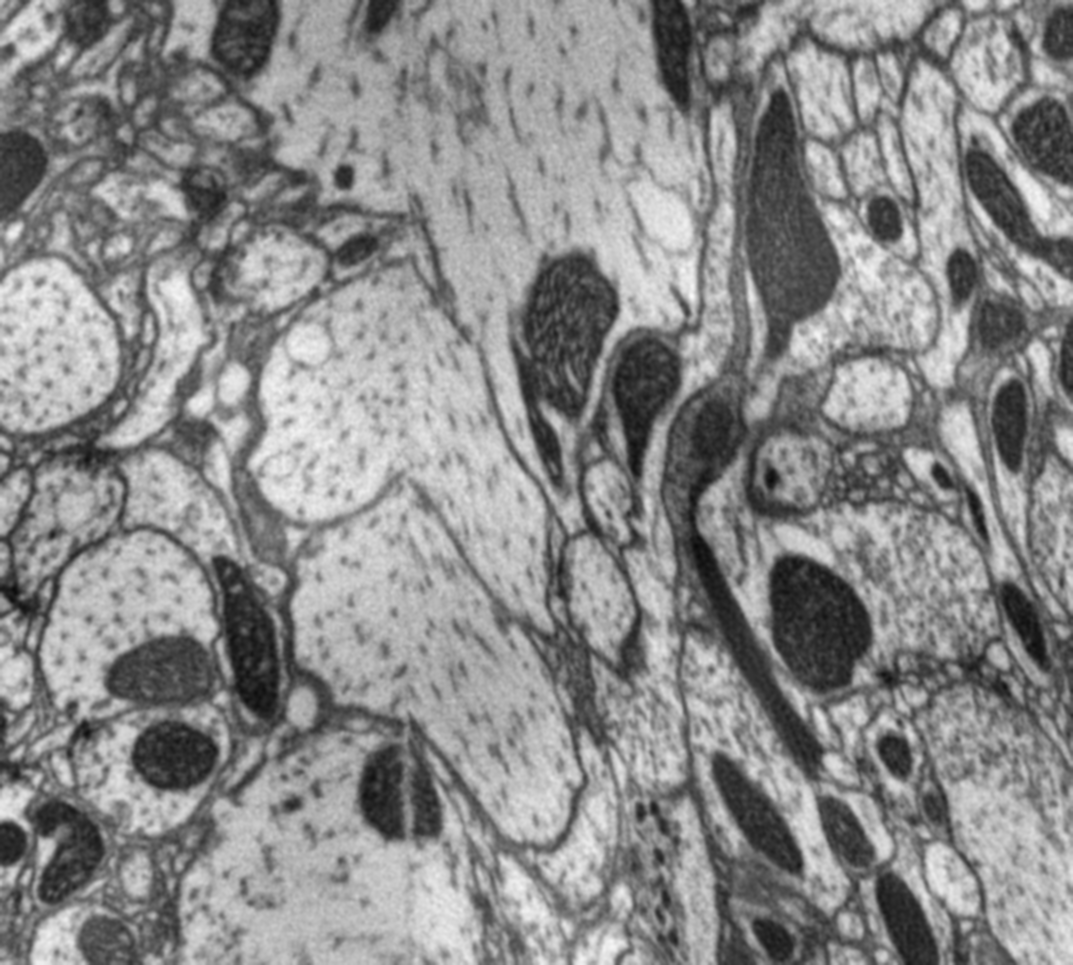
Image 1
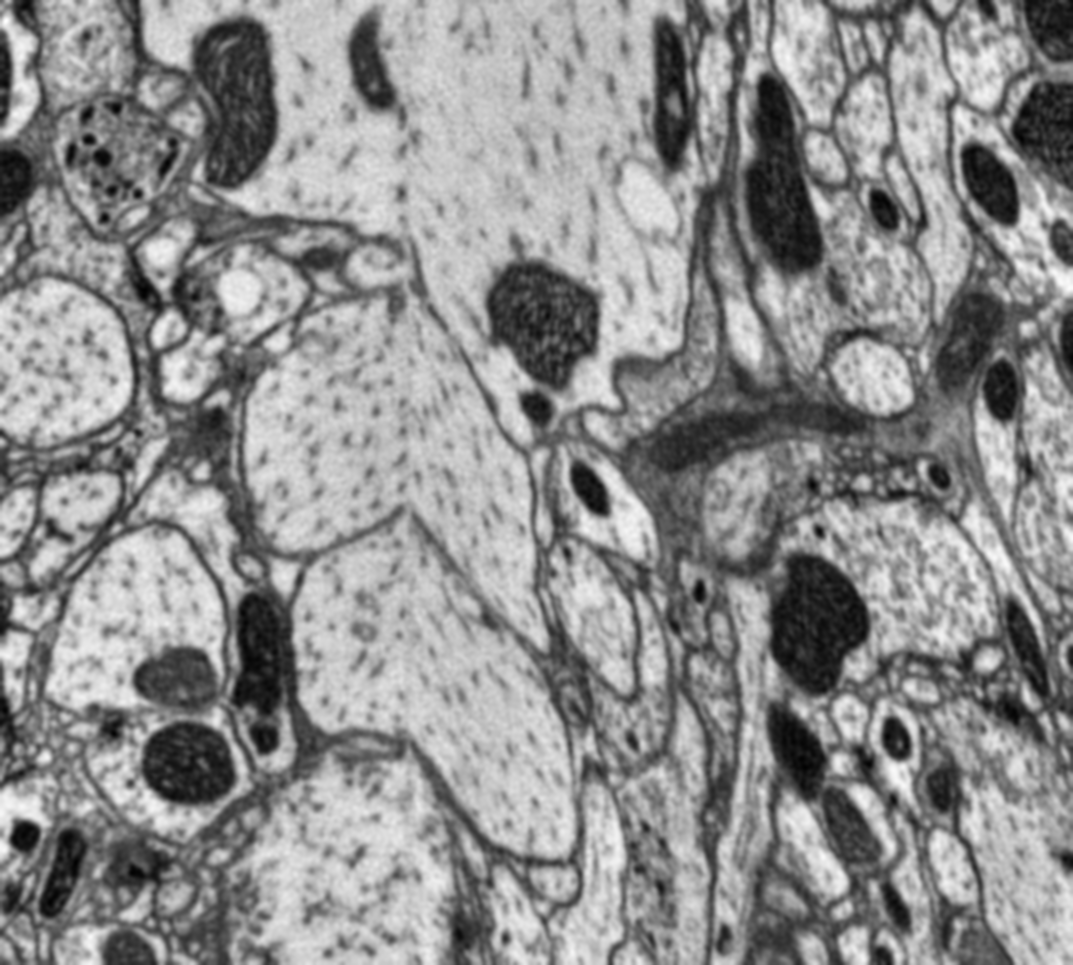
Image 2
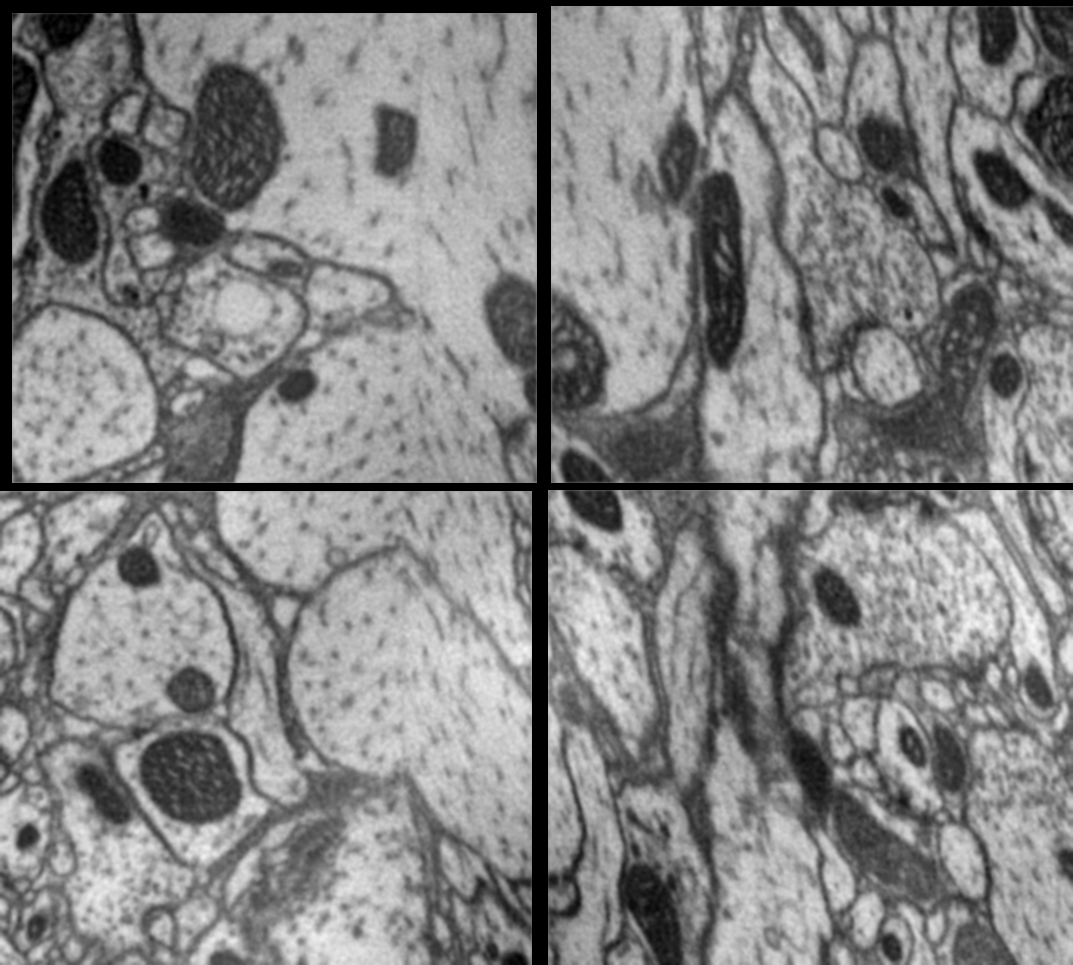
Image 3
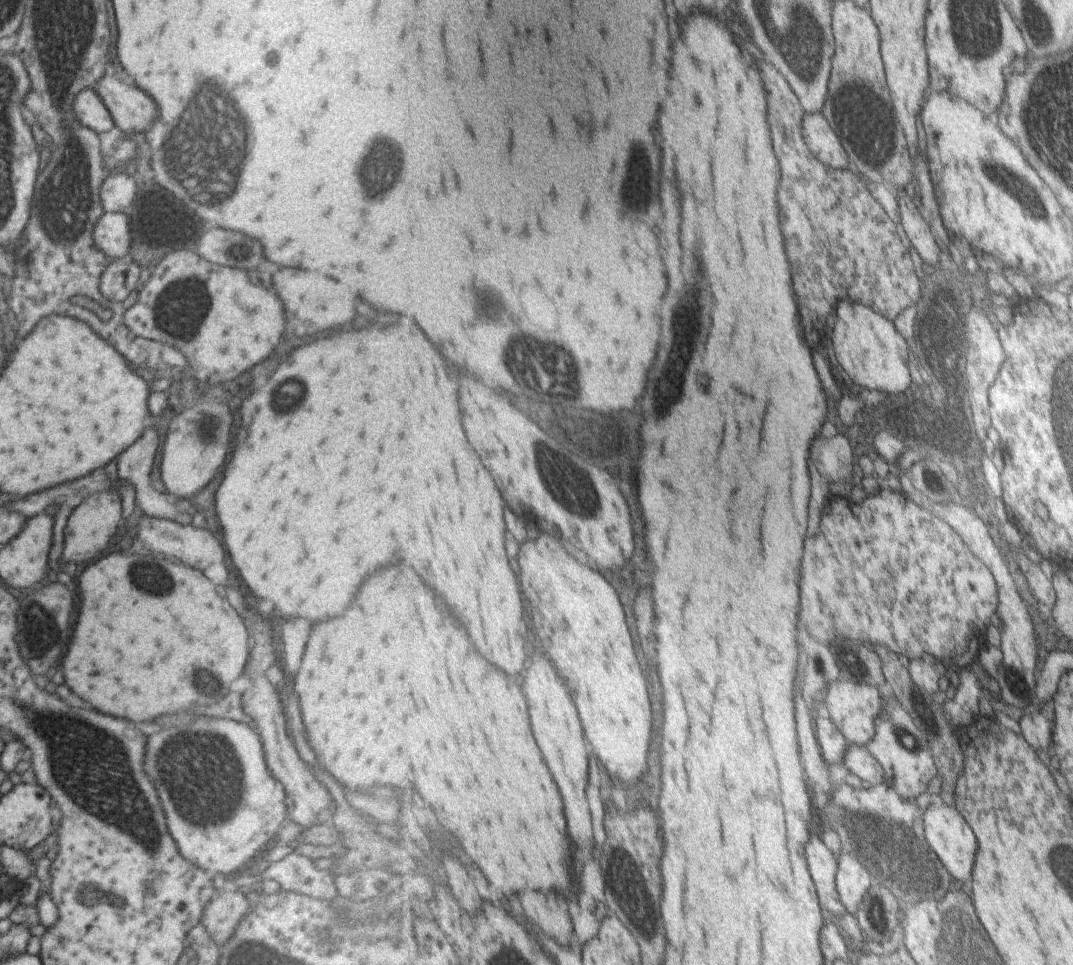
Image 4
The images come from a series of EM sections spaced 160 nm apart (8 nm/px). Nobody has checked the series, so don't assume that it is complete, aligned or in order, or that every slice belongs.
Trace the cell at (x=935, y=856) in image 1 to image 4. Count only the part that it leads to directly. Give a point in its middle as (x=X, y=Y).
(x=948, y=833)

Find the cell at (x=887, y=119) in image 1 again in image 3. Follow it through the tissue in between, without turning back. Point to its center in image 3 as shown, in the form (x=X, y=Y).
(x=931, y=221)

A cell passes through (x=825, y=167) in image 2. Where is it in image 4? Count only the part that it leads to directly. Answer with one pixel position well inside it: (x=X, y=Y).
(x=823, y=140)

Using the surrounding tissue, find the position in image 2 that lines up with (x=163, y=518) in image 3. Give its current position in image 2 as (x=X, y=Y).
(x=168, y=510)

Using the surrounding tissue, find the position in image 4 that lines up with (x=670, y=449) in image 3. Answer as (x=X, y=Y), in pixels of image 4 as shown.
(x=656, y=444)

